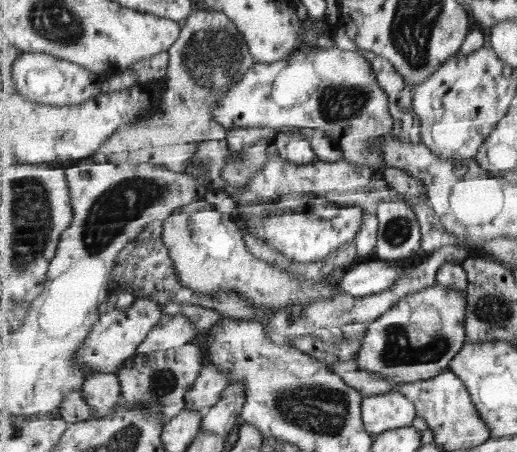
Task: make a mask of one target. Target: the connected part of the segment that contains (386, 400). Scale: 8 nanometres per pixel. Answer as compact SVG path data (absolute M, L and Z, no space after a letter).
M400 390L363 399L363 421L372 436L413 426L417 417L414 402Z

